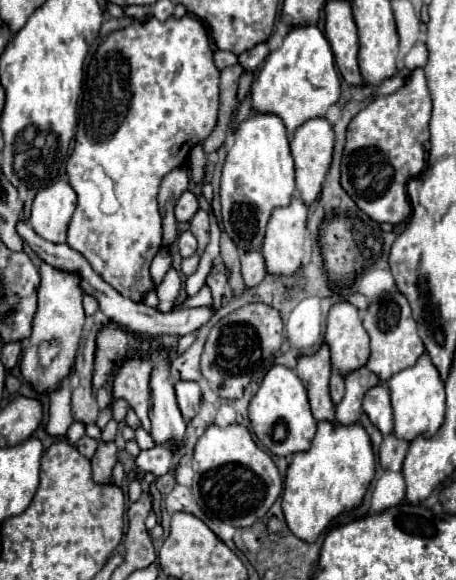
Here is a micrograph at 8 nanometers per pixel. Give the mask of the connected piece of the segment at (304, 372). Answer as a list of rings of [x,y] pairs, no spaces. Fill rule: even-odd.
[[[323,343],[319,351],[313,355],[299,355],[295,373],[303,381],[309,393],[313,417],[317,421],[323,421],[323,419],[333,421],[335,413],[333,413],[333,401],[329,397],[329,375],[331,375],[329,345]]]

